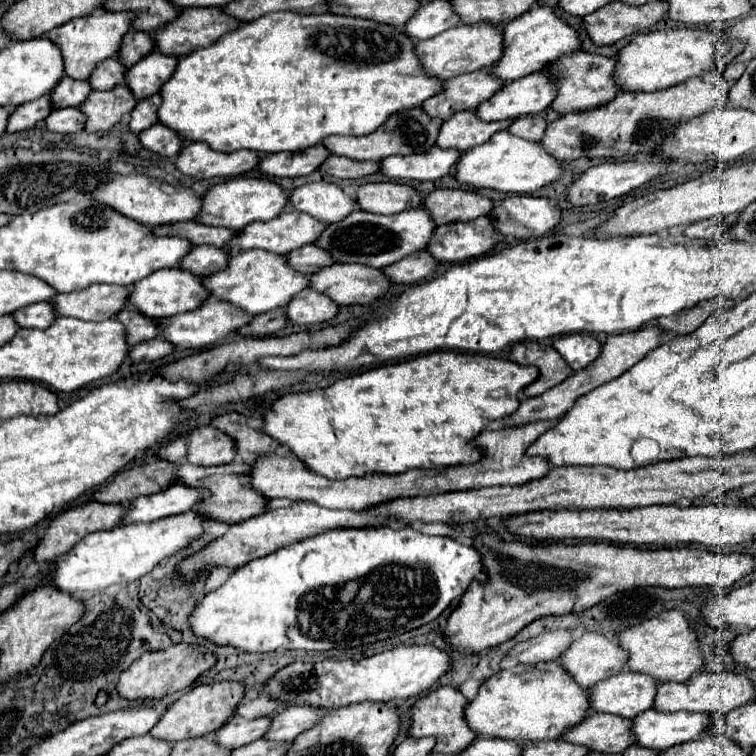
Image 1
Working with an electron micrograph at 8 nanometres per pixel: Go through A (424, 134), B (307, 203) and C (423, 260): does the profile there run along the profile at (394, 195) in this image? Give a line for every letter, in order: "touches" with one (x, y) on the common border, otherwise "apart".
A: apart
B: touches (355, 203)
C: apart

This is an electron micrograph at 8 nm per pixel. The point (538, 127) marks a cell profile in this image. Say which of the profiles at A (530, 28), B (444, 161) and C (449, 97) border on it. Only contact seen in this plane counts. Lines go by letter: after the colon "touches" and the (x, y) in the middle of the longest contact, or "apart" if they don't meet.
A: apart
B: apart
C: apart

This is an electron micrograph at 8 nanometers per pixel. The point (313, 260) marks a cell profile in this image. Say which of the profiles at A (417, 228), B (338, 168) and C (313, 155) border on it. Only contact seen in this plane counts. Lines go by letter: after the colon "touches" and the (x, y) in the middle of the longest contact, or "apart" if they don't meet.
A: touches (324, 250)
B: apart
C: apart

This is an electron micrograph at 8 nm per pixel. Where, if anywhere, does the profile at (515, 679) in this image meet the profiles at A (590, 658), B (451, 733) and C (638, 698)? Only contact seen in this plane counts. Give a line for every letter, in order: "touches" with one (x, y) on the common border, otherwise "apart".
A: touches (570, 677)
B: touches (466, 721)
C: touches (588, 700)

